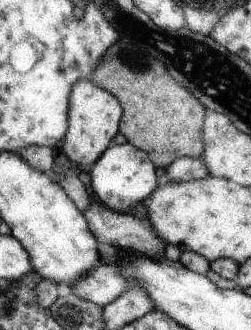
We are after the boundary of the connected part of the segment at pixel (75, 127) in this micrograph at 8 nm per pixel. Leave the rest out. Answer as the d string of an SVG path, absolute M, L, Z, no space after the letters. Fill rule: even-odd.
M88 80L76 81L70 103L70 127L63 139L62 151L72 164L76 163L80 167L92 165L110 148L114 135L118 133L118 125L123 120L123 103L115 95Z

